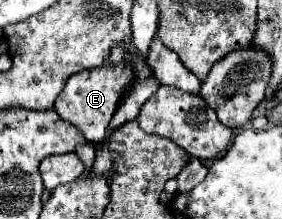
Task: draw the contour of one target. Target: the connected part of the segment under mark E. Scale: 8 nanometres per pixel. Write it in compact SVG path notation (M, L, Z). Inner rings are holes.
M116 44L116 48L112 48L112 56L108 56L108 66L76 72L68 78L64 90L54 102L54 110L62 116L62 120L76 126L82 136L86 136L86 142L98 144L104 140L106 126L112 120L120 100L134 84L134 78L132 64L128 64L128 56L124 56L124 44Z

